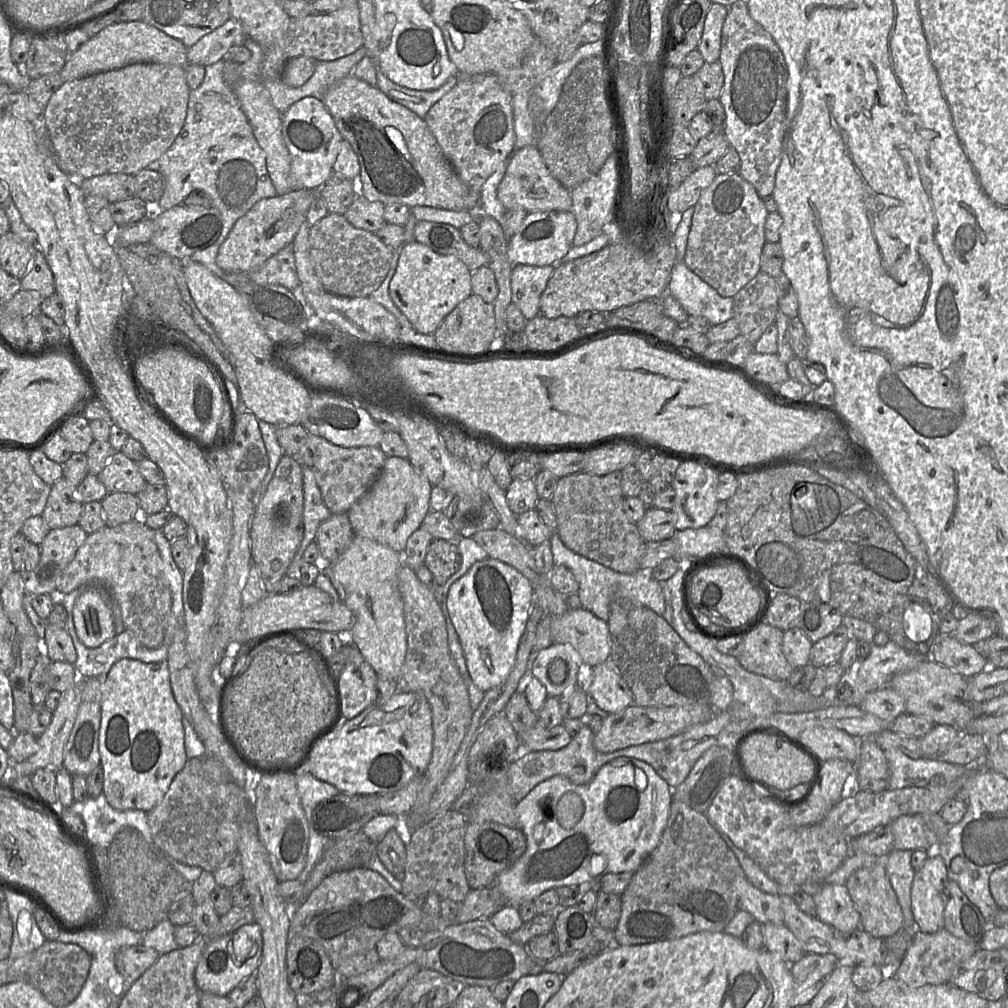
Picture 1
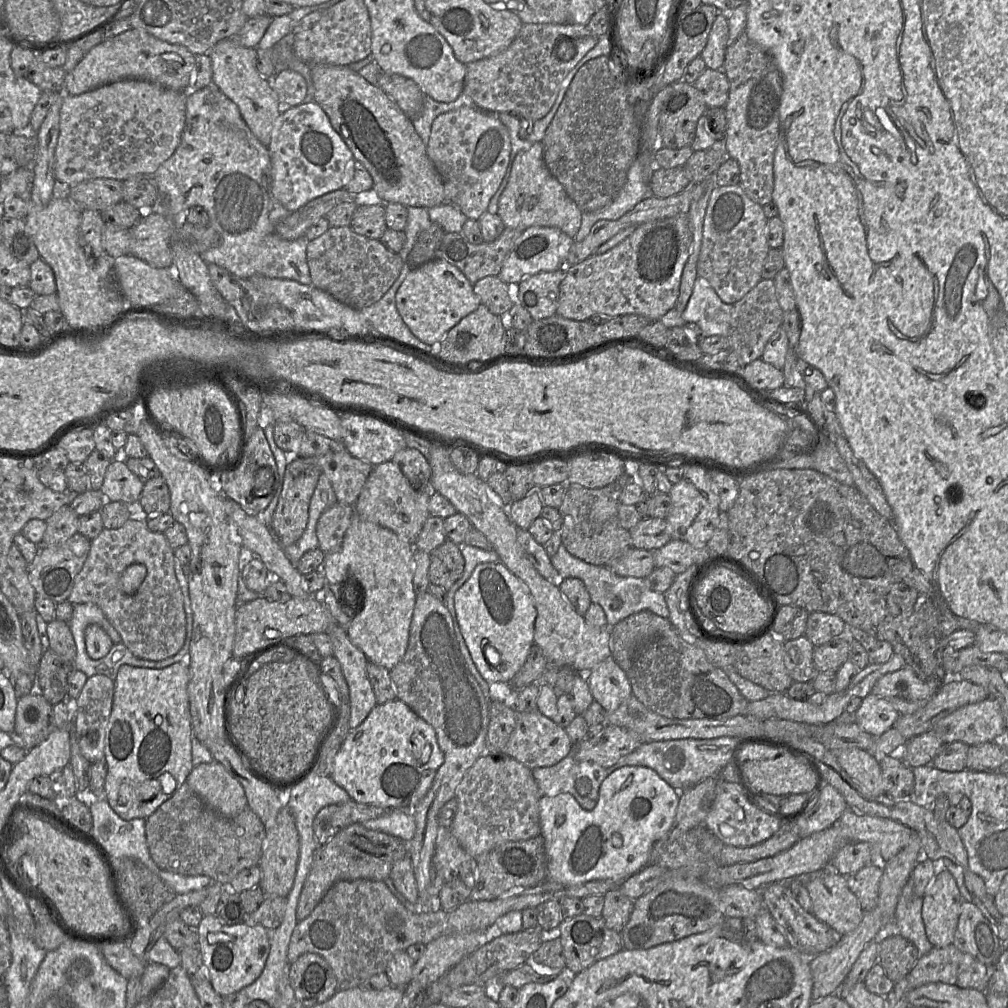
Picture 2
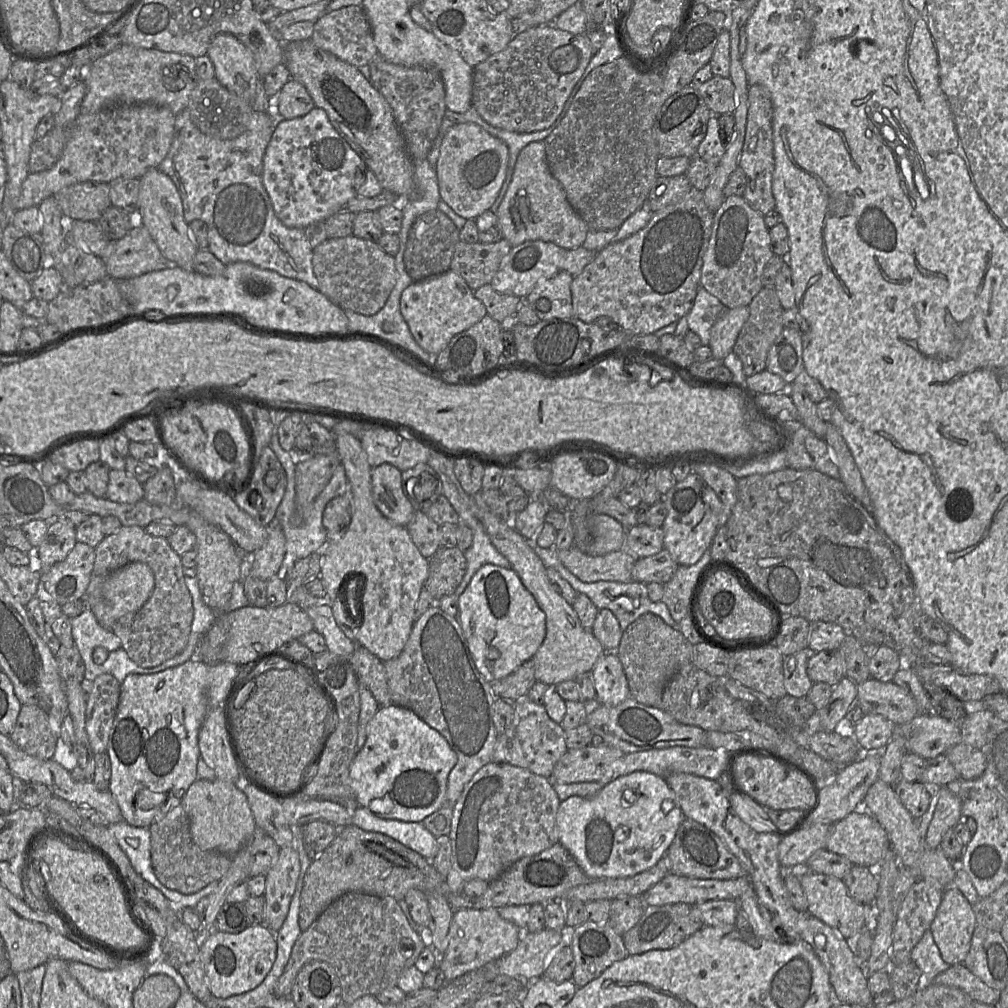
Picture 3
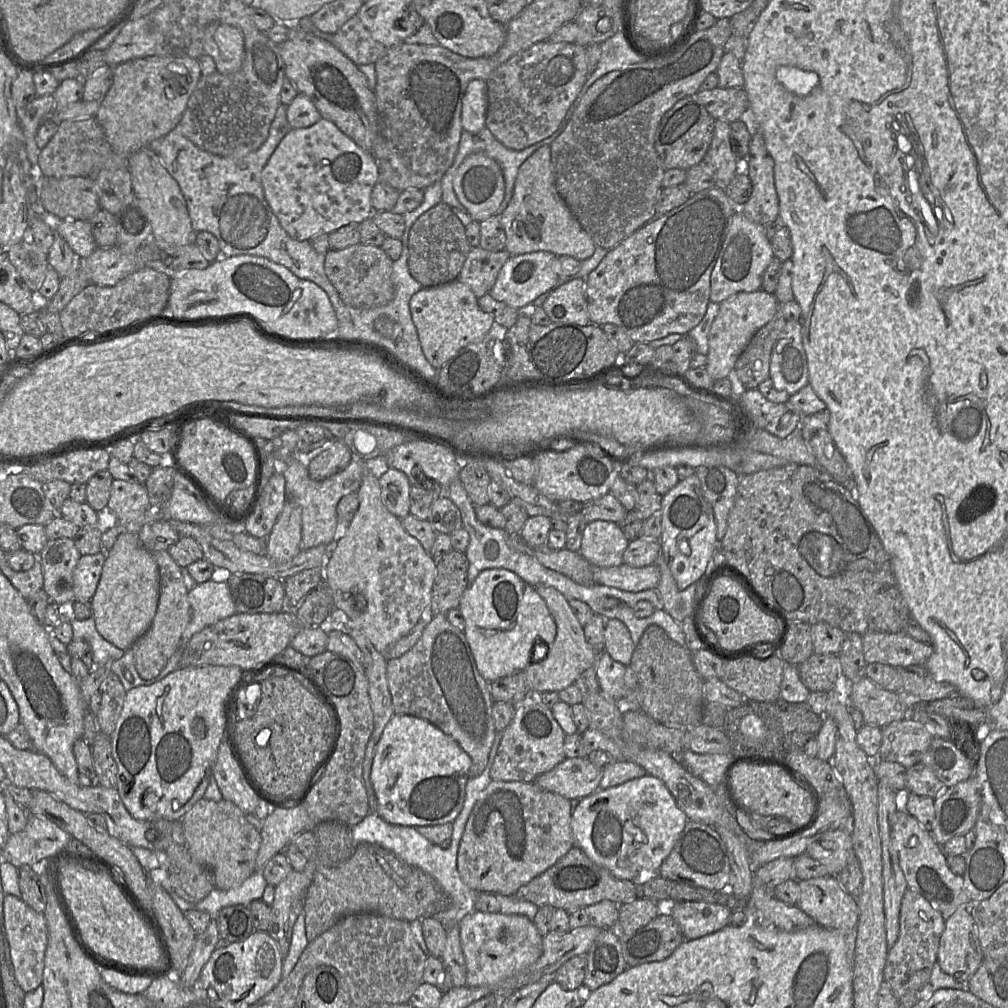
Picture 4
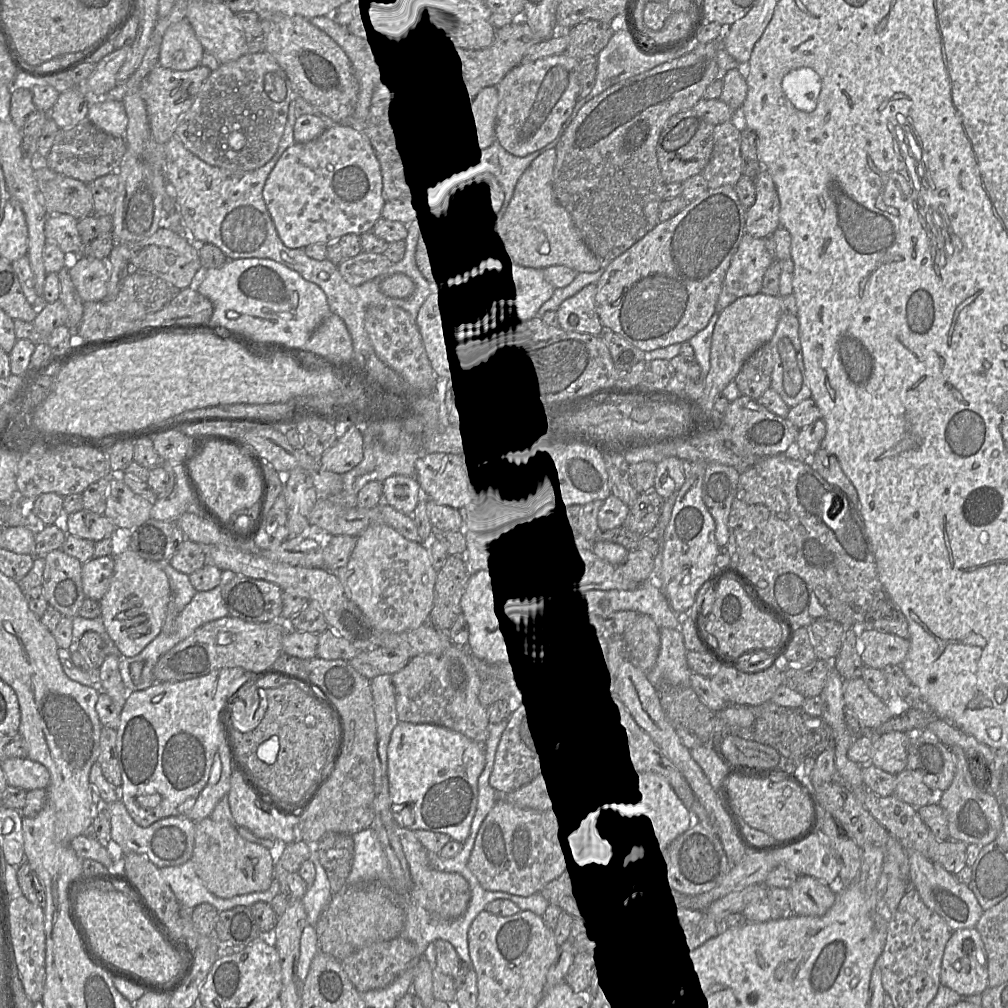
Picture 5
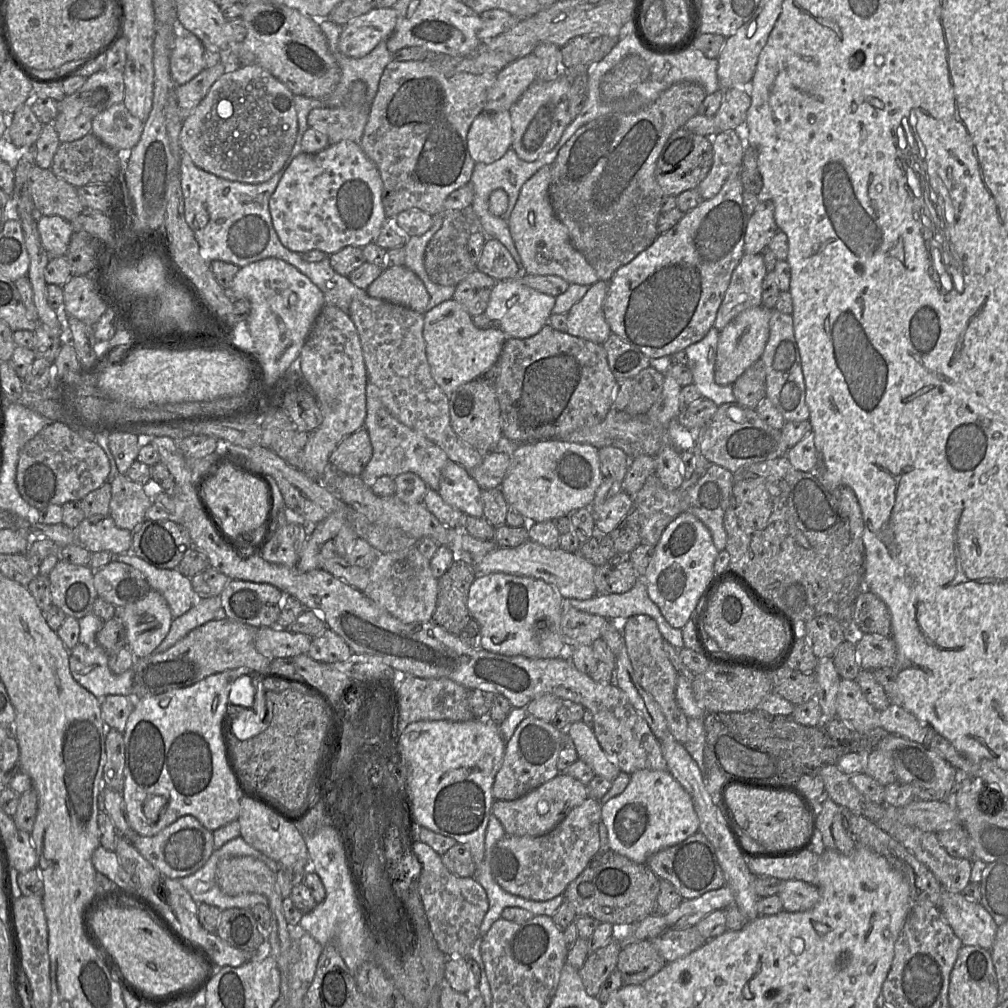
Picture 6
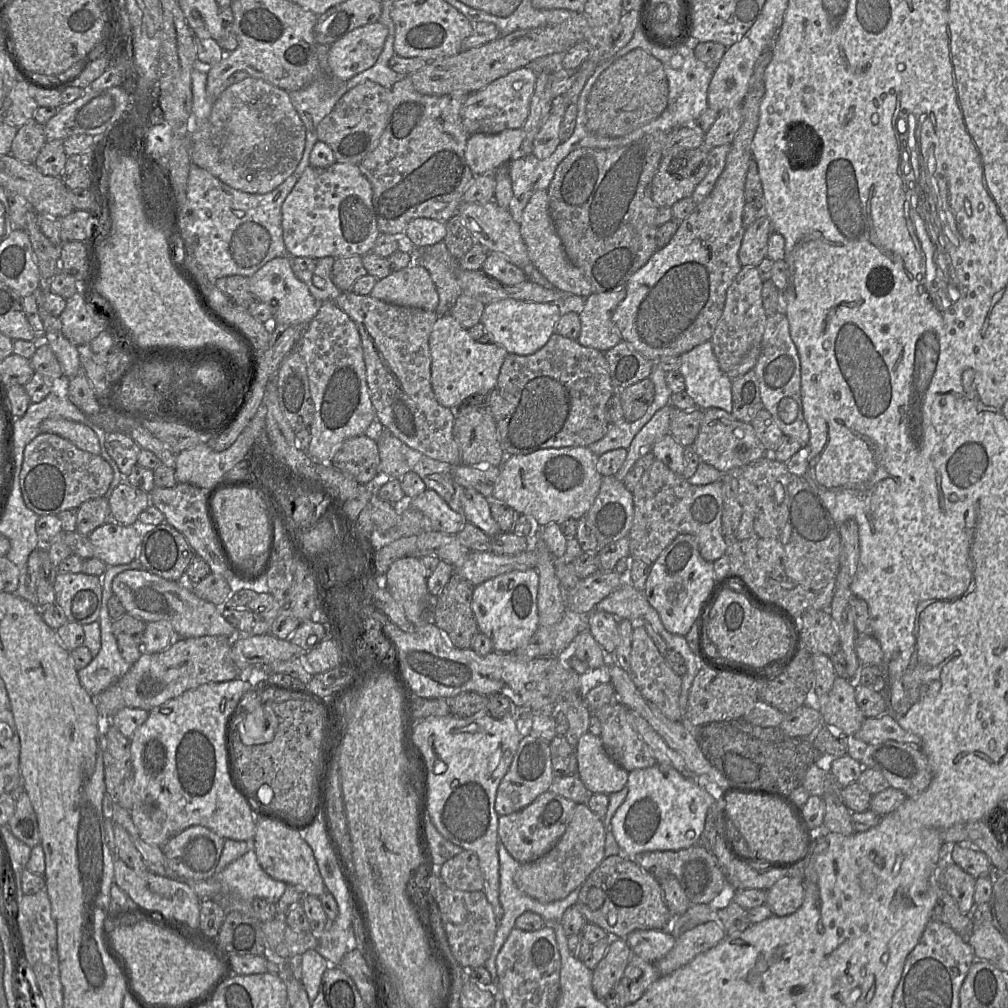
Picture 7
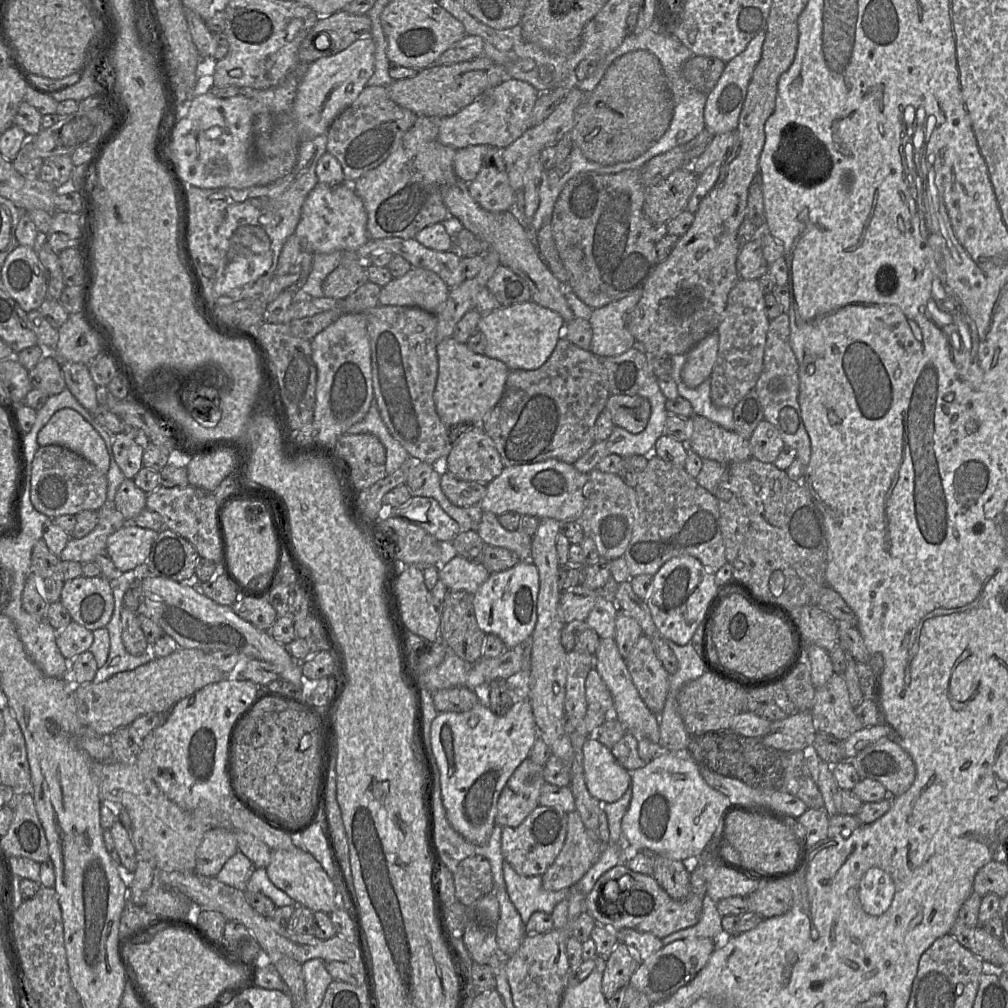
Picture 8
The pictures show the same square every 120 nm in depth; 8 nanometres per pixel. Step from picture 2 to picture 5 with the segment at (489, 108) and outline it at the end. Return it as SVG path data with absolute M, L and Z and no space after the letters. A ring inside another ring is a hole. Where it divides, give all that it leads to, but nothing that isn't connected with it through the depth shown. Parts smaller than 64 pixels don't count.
M562 53L511 69L494 87L495 142L517 157L525 157L551 143L579 99L580 63Z

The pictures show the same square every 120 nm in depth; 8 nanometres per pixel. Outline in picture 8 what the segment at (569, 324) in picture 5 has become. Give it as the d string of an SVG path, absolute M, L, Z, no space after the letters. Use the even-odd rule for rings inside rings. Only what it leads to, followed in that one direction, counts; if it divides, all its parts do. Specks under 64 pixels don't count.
M642 288L630 295L593 309L589 323L592 328L590 351L598 357L620 355L635 346L635 339L628 330L627 314L642 296Z

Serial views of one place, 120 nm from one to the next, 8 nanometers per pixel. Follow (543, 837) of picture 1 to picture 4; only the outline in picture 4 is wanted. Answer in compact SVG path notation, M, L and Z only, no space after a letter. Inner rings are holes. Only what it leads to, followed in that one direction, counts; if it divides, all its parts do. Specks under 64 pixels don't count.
M646 774L639 778L626 781L617 786L609 787L604 790L597 790L591 795L579 800L574 805L572 810L571 829L575 841L575 846L579 847L589 859L591 859L594 863L609 870L610 873L618 879L631 880L635 884L637 884L658 875L662 862L671 852L675 842L683 831L687 820L687 815L678 807L673 795L671 794L667 786L664 784L664 782L657 777L654 777L650 774Z

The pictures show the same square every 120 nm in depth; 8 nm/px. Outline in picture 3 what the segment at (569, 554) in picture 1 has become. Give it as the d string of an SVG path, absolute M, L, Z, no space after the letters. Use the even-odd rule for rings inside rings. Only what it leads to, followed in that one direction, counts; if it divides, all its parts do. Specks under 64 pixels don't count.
M534 544L532 545L532 547L538 558L544 564L544 566L555 569L577 593L585 594L599 610L610 610L617 618L622 631L624 631L629 624L631 624L644 613L653 613L659 616L667 625L669 625L673 629L679 630L679 624L673 620L667 606L662 601L652 602L649 599L646 584L635 581L631 581L629 583L613 581L598 581L593 583L582 582L568 569L566 569L559 561L557 556L557 550L555 550L555 548L543 548ZM633 600L639 601L638 607L633 607Z

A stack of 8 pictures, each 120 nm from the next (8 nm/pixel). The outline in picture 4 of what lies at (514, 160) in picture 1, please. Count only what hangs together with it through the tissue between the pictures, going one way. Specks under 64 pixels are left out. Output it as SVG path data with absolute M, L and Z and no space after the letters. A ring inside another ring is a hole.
M548 145L536 150L519 167L513 195L499 220L506 235L506 250L511 256L547 251L556 256L571 256L582 262L590 258L596 248L590 235L557 192Z

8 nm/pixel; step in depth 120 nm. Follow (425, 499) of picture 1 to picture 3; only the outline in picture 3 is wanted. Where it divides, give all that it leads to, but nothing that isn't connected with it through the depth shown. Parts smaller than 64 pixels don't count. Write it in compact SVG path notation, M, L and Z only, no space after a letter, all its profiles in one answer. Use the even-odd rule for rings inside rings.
M389 463L372 468L373 501L379 511L391 522L406 527L415 509L406 496L401 471Z

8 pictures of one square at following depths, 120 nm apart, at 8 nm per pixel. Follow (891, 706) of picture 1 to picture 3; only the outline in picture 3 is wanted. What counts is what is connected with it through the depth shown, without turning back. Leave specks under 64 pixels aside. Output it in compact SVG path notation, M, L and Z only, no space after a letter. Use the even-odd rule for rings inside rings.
M865 714L852 729L863 752L877 752L884 749L891 739L894 725L880 714Z

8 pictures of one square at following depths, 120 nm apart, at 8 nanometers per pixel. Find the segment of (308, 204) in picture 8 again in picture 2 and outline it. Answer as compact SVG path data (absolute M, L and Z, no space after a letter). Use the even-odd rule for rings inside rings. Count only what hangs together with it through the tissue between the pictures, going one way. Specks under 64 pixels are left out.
M315 101L304 102L280 114L268 150L272 193L289 212L298 210L317 197L342 189L344 170L354 159L326 113Z

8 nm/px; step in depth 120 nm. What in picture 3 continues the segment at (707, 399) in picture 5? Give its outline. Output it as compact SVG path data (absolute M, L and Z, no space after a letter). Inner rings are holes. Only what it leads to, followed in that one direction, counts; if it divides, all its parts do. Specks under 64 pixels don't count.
M748 306L727 309L710 330L709 347L712 357L718 360L732 352L736 339L749 317Z

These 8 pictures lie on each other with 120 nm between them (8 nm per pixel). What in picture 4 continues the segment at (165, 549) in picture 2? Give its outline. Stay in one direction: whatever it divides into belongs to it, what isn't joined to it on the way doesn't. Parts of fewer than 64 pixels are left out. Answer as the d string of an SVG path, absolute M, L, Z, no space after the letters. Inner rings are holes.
M168 550L150 553L159 568L160 594L158 606L150 627L130 648L133 652L137 672L145 680L155 678L168 663L178 648L182 634L192 616L192 609L188 602L189 591L184 584L182 568L173 560Z

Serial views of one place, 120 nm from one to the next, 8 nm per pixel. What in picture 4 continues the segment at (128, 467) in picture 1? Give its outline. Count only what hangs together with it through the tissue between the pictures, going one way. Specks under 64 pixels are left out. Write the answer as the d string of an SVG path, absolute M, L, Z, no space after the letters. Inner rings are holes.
M114 479L107 506L120 520L121 526L137 519L150 508L145 485Z

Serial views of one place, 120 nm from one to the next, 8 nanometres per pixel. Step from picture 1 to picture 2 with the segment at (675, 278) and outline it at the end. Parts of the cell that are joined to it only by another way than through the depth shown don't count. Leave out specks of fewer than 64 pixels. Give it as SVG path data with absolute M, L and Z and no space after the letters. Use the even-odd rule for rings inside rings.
M697 276L690 299L682 312L683 320L696 323L703 337L728 336L733 304L724 303L710 283Z

